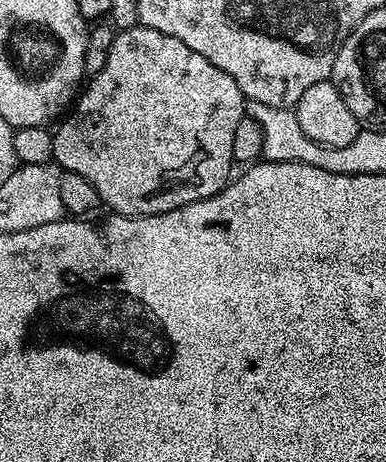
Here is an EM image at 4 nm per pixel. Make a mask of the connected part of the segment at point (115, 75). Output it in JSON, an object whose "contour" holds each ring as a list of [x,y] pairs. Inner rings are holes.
{"contour":[[[137,24],[128,30],[117,33],[114,44],[110,44],[110,56],[106,56],[106,64],[102,67],[102,72],[93,74],[87,79],[82,93],[75,99],[74,109],[55,127],[52,136],[54,140],[52,156],[55,165],[61,171],[86,176],[86,180],[90,180],[90,184],[94,184],[101,203],[105,207],[109,206],[112,209],[109,211],[115,212],[117,215],[126,218],[140,218],[144,214],[170,212],[174,208],[182,208],[186,204],[194,204],[198,200],[214,196],[228,185],[234,174],[232,171],[234,169],[232,161],[234,128],[238,128],[240,121],[245,118],[245,101],[244,93],[240,91],[238,84],[234,84],[234,80],[230,80],[230,76],[226,76],[226,72],[222,72],[222,68],[214,68],[214,64],[210,64],[210,60],[206,60],[206,56],[198,56],[198,52],[194,52],[194,48],[186,48],[186,44],[182,44],[182,40],[178,40],[174,36],[166,36],[166,32],[158,32],[154,28],[146,28]]]}

